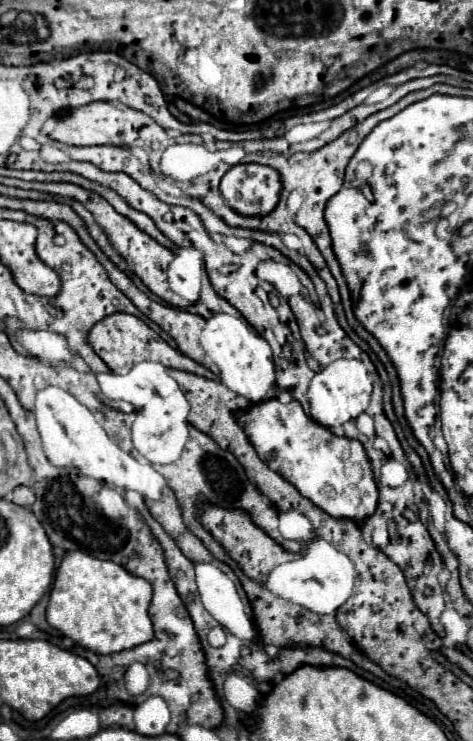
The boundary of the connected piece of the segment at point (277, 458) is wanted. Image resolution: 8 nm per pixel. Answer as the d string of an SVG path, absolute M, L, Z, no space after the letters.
M270 399L242 411L238 421L246 429L258 457L328 515L354 523L364 523L374 515L378 507L378 489L370 459L358 439L338 437L318 425L304 413L298 401L280 403L278 399Z

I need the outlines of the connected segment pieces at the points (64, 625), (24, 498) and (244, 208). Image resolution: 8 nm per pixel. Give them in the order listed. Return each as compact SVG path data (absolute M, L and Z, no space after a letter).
M74 551L64 555L56 571L46 617L52 627L74 639L78 645L108 655L132 649L154 637L148 615L150 599L152 585L146 579L128 573L114 561L102 561L84 551Z
M16 487L10 495L10 501L22 507L30 507L34 503L34 491L30 487Z
M258 163L234 165L220 181L222 197L228 201L228 205L236 213L240 213L244 217L264 217L266 213L272 213L280 201L280 191L282 191L280 173L274 167L258 165Z

